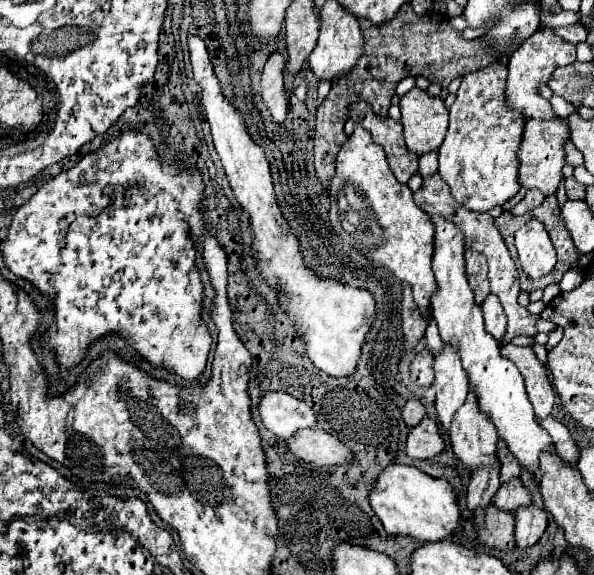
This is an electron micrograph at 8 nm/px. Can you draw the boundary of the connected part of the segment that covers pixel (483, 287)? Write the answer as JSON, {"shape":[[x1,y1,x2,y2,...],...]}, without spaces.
{"shape":[[465,251,465,263,467,263,467,279,475,293,475,303,481,305,481,301,489,295,489,281,487,281,487,261,477,251]]}

